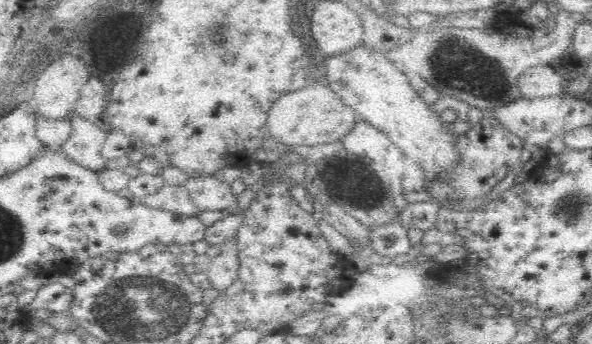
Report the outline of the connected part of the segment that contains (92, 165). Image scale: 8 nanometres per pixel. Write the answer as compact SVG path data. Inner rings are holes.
M73 110L70 124L72 135L62 143L61 149L72 162L94 172L112 164L100 155L109 131L104 121L89 120Z

